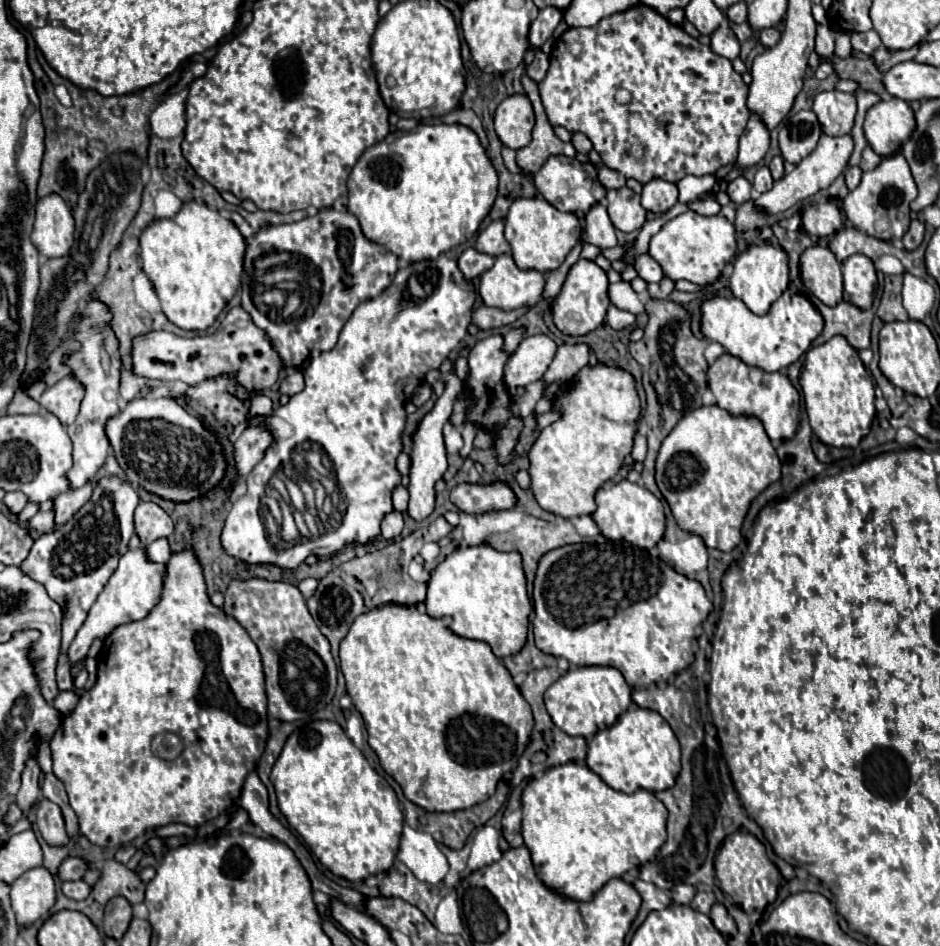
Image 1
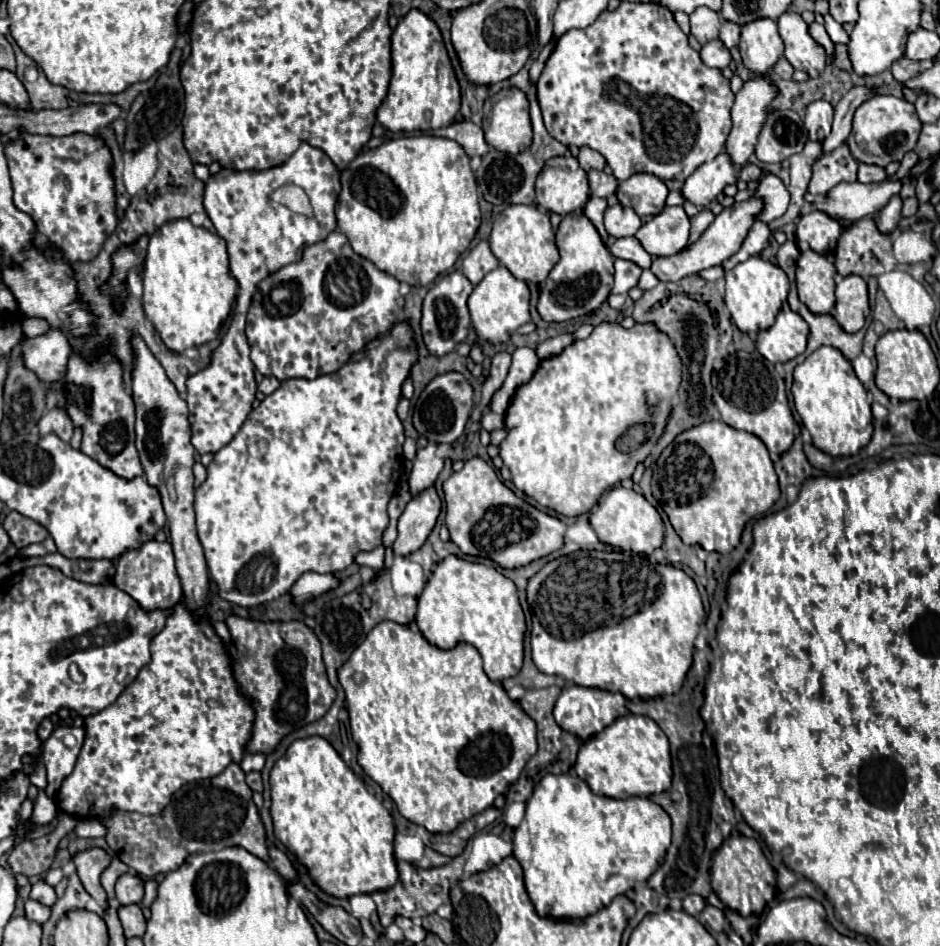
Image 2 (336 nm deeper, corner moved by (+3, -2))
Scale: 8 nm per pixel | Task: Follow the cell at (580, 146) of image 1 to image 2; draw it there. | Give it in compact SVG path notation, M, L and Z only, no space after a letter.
M583 146L579 150L579 158L577 160L579 160L579 164L581 164L581 168L585 172L589 172L589 170L603 170L605 168L605 158L597 150L591 150L587 146Z

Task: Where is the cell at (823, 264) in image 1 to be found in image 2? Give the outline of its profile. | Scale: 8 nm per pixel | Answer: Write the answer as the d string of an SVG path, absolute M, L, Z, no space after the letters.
M807 250L797 260L799 300L813 314L829 314L835 306L835 266L821 254Z

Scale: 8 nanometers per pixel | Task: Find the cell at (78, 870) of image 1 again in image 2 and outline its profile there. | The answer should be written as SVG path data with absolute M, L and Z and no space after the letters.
M39 880L39 882L33 884L33 888L29 892L29 898L31 900L37 900L43 906L49 906L51 908L55 904L55 900L57 900L57 894L55 894L55 890L49 884L45 884L43 880Z

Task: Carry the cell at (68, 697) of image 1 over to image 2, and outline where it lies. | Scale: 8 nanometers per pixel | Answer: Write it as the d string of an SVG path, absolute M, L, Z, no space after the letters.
M57 728L43 744L41 760L47 766L47 788L45 794L55 798L61 782L73 772L79 750L85 740L83 728Z

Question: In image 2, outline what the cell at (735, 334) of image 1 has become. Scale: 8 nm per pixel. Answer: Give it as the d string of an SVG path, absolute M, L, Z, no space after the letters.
M783 306L779 312L775 324L759 332L757 336L757 350L761 356L765 356L769 362L781 362L793 360L801 352L805 352L807 346L807 324L799 314L791 312L789 306Z

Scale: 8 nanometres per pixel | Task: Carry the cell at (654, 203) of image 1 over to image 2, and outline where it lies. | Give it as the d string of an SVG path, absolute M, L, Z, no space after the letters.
M633 174L617 186L617 200L631 206L639 216L655 216L665 206L667 186L653 174Z

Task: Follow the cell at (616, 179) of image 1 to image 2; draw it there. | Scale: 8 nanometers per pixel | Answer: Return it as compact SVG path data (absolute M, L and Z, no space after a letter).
M591 170L589 172L589 188L591 188L593 196L607 198L607 196L611 196L617 190L617 180L613 176L605 174L605 172Z

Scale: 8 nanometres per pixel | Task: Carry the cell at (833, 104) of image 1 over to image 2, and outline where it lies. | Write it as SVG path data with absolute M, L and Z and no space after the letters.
M817 100L807 106L805 128L809 132L809 140L821 142L823 138L827 138L827 134L831 132L831 122L833 122L833 106L829 102Z

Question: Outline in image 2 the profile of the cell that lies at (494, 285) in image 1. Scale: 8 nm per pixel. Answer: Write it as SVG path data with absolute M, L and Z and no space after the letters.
M499 266L493 272L489 272L471 292L469 300L469 314L471 314L471 326L479 340L491 342L491 344L503 344L509 340L509 336L523 324L531 322L529 314L529 288L523 280L517 280L507 268Z

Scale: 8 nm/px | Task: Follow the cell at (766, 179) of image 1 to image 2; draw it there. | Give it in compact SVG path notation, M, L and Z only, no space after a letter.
M745 164L741 168L741 172L739 172L739 178L745 180L745 182L749 182L749 180L757 180L759 174L761 174L761 168L757 164Z

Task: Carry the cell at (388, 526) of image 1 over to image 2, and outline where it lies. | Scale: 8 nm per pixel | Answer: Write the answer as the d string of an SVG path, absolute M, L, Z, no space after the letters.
M377 546L369 552L359 552L355 556L355 564L357 566L367 566L367 568L373 568L373 570L379 570L383 566L383 556L385 556L385 548L383 546Z

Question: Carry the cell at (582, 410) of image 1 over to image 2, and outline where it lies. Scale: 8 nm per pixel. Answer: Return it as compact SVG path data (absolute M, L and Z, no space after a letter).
M601 322L601 324L597 324L593 328L593 332L591 332L589 338L585 338L585 340L573 340L561 354L541 360L539 362L539 368L533 374L533 378L515 390L515 394L513 394L513 398L511 398L507 410L505 410L505 422L503 422L503 426L507 430L507 436L499 444L499 456L501 456L503 464L509 468L513 484L521 492L525 492L529 498L537 500L539 504L543 504L543 506L547 506L547 508L563 514L563 516L579 516L579 514L585 514L585 512L591 510L591 506L597 502L597 498L607 488L615 486L617 482L625 480L625 478L631 478L635 466L639 462L643 462L643 458L645 458L643 452L641 454L623 454L623 452L635 452L635 450L639 450L649 440L649 432L653 430L653 424L647 424L651 420L649 410L661 408L661 402L653 402L653 406L649 406L647 392L651 392L651 390L663 390L663 394L665 394L663 408L667 410L669 400L679 390L679 384L681 384L681 358L677 354L677 348L673 346L671 338L665 332L661 332L655 324L651 324L651 322L641 324L641 322L637 322L633 328L627 330L627 328L623 328L621 324L615 324L615 322Z

